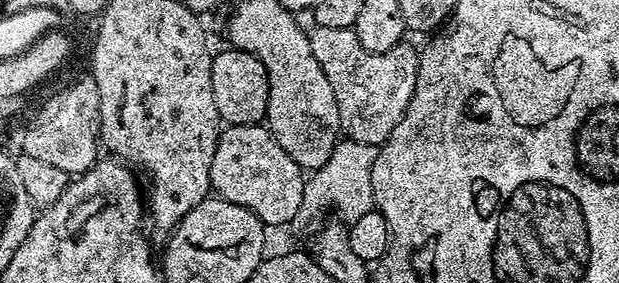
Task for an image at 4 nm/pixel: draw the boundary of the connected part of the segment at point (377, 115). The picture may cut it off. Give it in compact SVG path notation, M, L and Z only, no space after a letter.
M315 25L309 36L317 63L321 63L321 71L325 71L329 87L333 87L339 123L346 136L352 141L382 145L393 127L401 123L401 115L405 115L409 99L413 99L419 78L420 50L415 50L408 43L400 43L384 53L367 51L361 45L361 39L357 39L354 29L341 27Z

